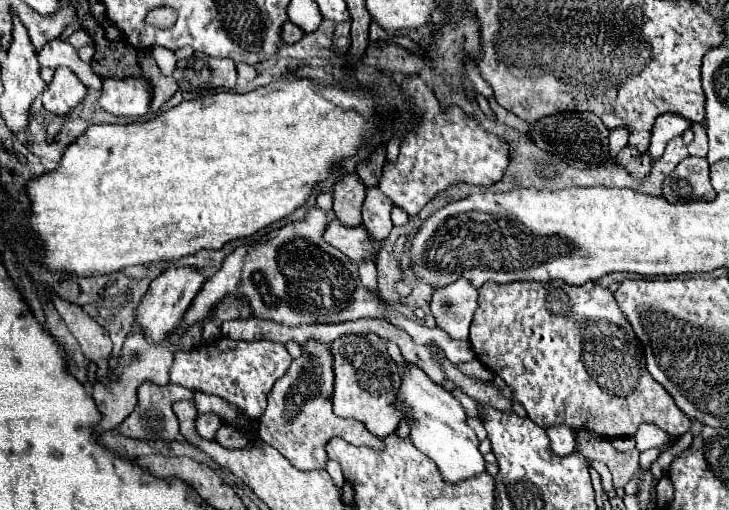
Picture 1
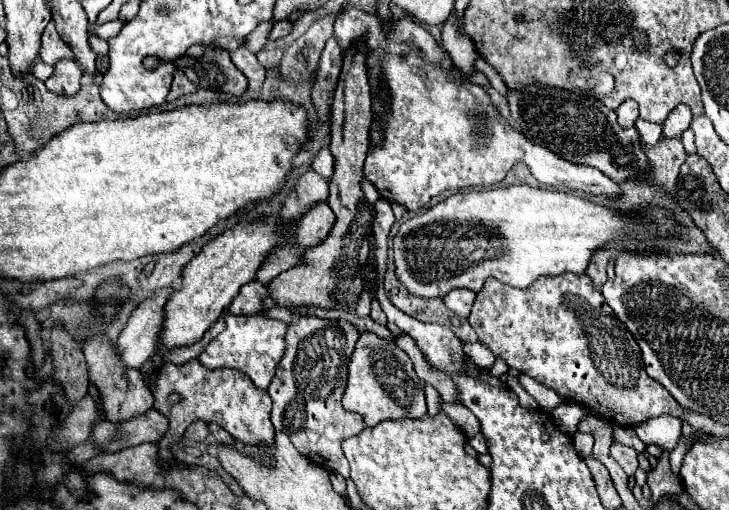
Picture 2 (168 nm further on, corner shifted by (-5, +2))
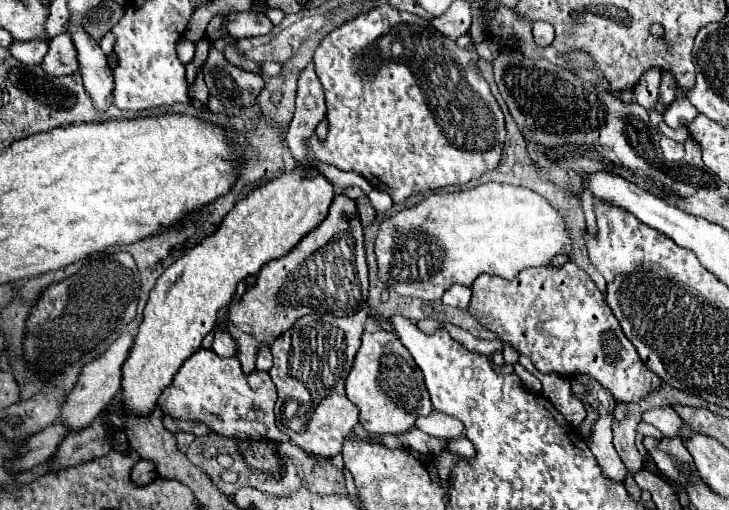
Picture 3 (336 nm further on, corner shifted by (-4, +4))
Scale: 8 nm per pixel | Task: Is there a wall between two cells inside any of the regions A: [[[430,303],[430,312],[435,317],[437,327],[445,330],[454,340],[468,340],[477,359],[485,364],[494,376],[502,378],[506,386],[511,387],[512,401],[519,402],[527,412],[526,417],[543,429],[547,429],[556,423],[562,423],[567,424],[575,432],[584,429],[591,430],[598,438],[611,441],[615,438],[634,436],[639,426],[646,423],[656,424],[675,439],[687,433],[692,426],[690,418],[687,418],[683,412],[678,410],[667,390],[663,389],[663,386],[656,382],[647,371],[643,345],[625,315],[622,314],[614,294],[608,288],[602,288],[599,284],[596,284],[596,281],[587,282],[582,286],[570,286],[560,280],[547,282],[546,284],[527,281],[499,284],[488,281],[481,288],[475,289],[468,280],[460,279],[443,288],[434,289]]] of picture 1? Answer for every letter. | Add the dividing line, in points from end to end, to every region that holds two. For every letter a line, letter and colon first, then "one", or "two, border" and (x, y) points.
A: two, border (478, 289), (476, 307), (469, 324), (468, 339)

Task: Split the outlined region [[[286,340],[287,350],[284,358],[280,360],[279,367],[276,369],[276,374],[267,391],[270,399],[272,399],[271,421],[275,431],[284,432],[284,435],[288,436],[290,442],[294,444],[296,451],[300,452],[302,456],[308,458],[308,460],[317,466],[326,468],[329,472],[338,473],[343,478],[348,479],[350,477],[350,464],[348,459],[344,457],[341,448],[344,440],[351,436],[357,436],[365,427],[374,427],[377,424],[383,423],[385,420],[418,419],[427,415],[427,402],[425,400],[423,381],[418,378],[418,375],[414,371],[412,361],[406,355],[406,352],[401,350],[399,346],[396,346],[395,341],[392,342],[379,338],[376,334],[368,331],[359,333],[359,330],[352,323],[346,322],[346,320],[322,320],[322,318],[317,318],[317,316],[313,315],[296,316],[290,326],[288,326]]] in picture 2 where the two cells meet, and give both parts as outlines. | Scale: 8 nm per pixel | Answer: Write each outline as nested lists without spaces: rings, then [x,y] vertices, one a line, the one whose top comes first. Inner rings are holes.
[[[296,316],[288,326],[284,358],[267,391],[272,399],[271,421],[275,431],[284,432],[302,456],[345,479],[350,477],[350,464],[341,444],[366,427],[363,418],[358,413],[347,412],[341,402],[347,385],[348,363],[359,336],[359,330],[346,320]]]
[[[368,331],[360,333],[348,363],[347,385],[342,397],[347,412],[358,413],[366,427],[385,420],[418,419],[427,415],[423,381],[414,371],[412,361],[395,341],[379,338]]]

